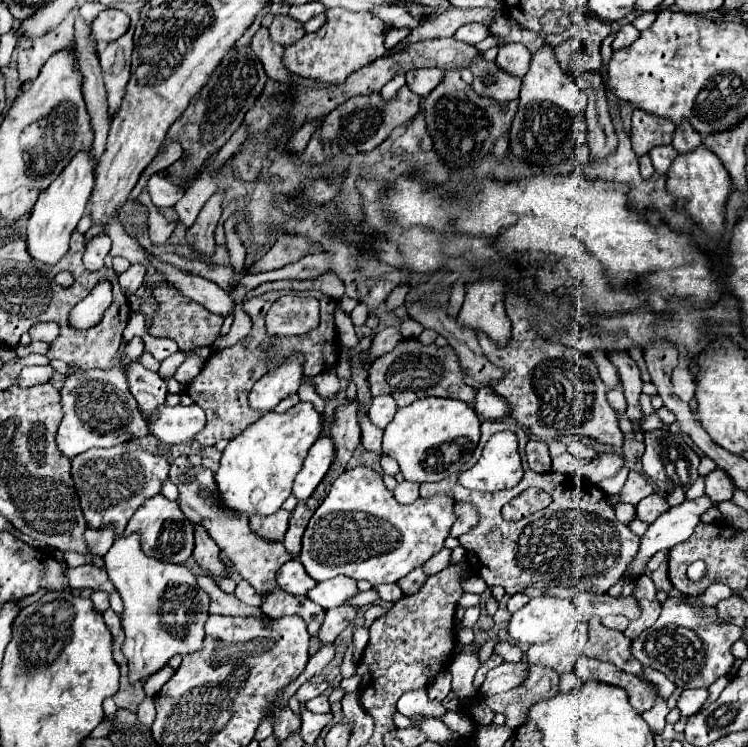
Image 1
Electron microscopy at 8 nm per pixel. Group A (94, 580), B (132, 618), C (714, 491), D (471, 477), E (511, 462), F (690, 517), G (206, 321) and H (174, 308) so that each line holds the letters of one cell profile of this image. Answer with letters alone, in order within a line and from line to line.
A
B
C
D E
F
G H

